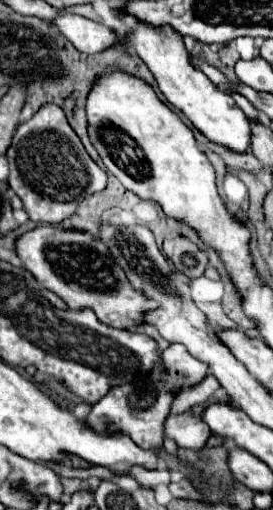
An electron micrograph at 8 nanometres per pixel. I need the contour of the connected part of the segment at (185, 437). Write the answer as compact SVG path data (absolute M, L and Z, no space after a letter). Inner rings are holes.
M197 405L191 411L185 411L185 413L175 415L175 417L167 417L165 437L173 439L183 449L199 451L211 435L209 427L205 427L205 423L201 423L197 419L197 411L201 411L201 407L203 405Z

